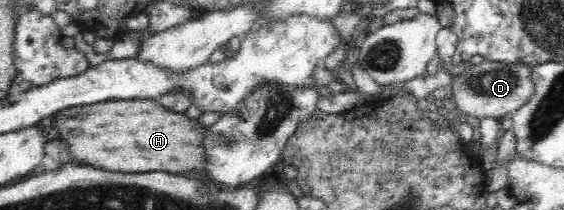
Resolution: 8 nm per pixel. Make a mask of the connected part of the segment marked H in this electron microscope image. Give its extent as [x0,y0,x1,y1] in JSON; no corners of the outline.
[54,99,205,173]

